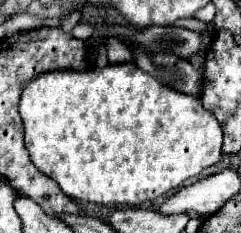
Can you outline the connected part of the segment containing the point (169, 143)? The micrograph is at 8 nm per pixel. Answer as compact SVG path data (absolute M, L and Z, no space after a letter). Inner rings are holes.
M116 63L90 71L50 71L24 87L20 97L24 143L32 163L54 179L60 189L80 201L98 205L140 205L152 201L206 167L220 161L222 127L214 113L206 111L198 97L174 91L158 83L134 63Z

